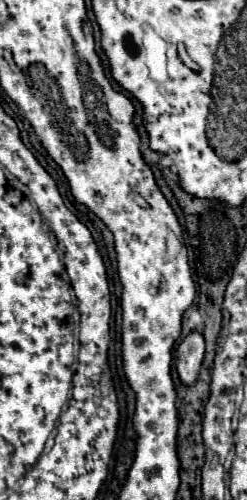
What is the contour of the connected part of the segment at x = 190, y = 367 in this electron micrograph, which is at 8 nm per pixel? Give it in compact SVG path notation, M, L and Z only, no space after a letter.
M191 332L177 348L175 356L175 368L179 374L181 384L193 386L199 378L199 370L203 364L203 354L205 354L205 342L199 332Z

